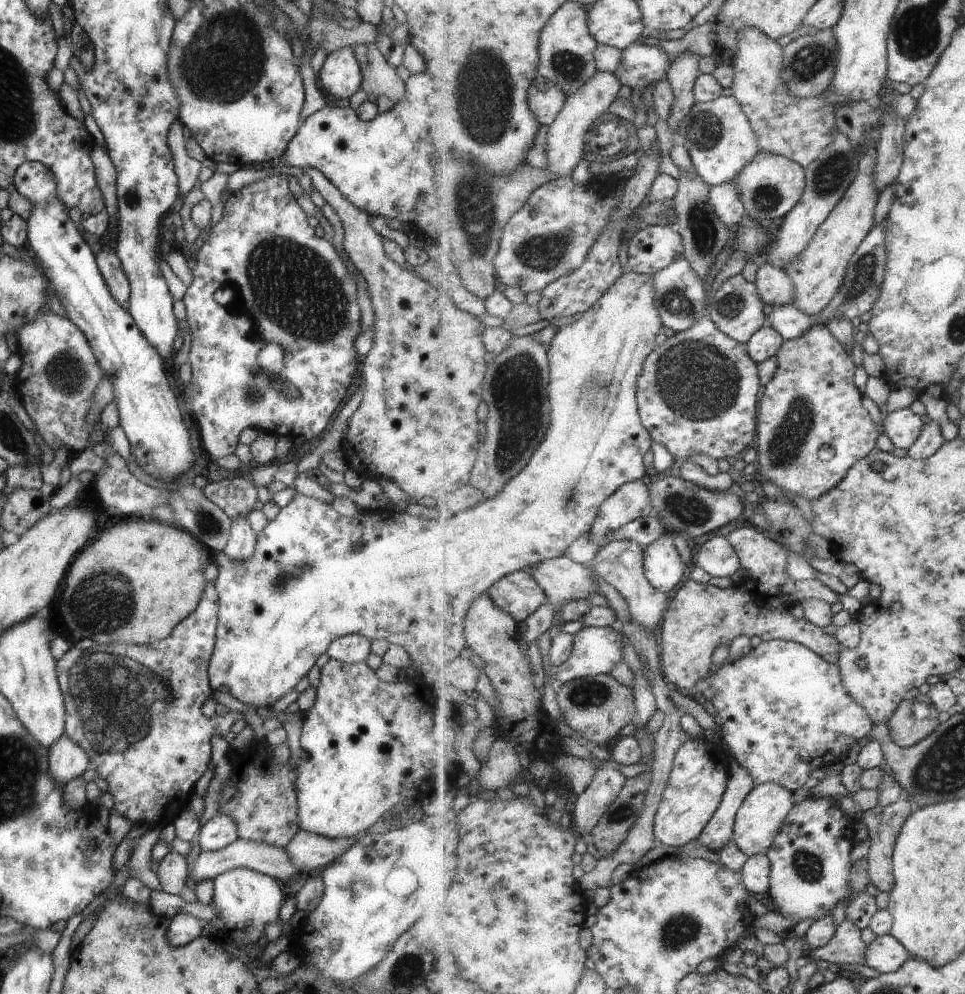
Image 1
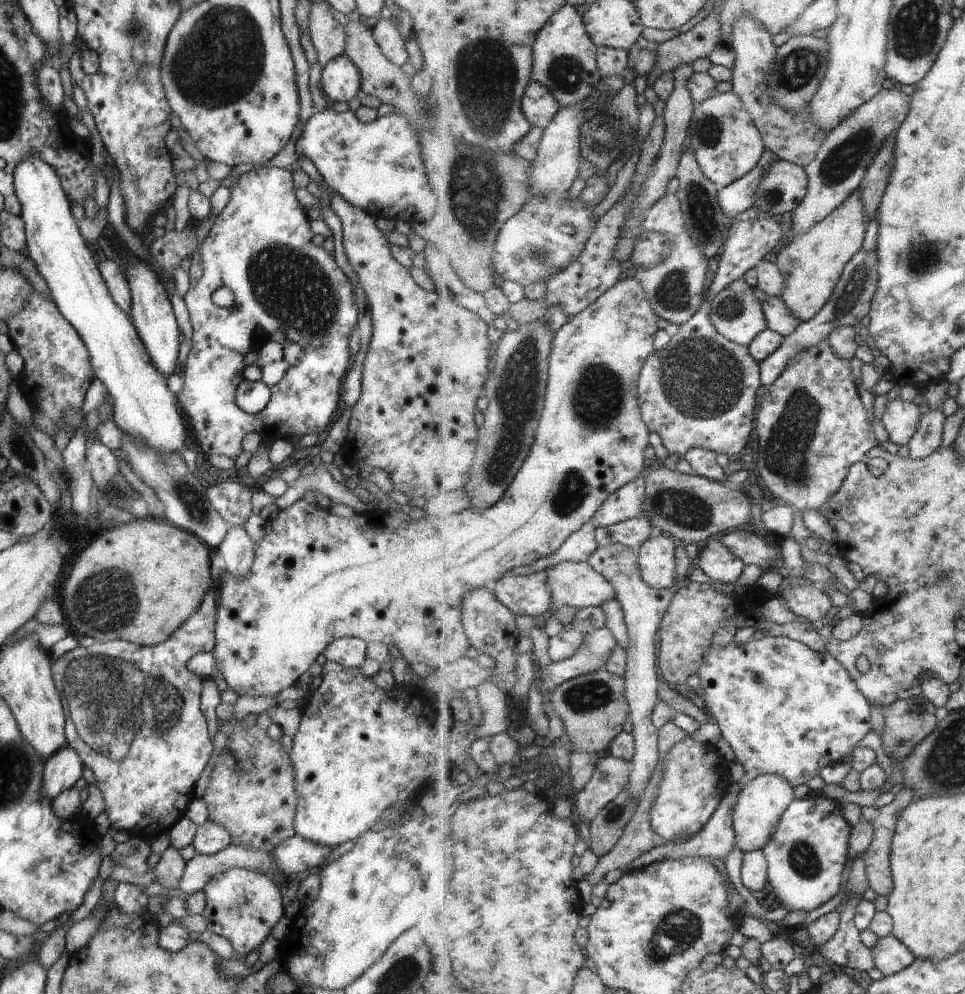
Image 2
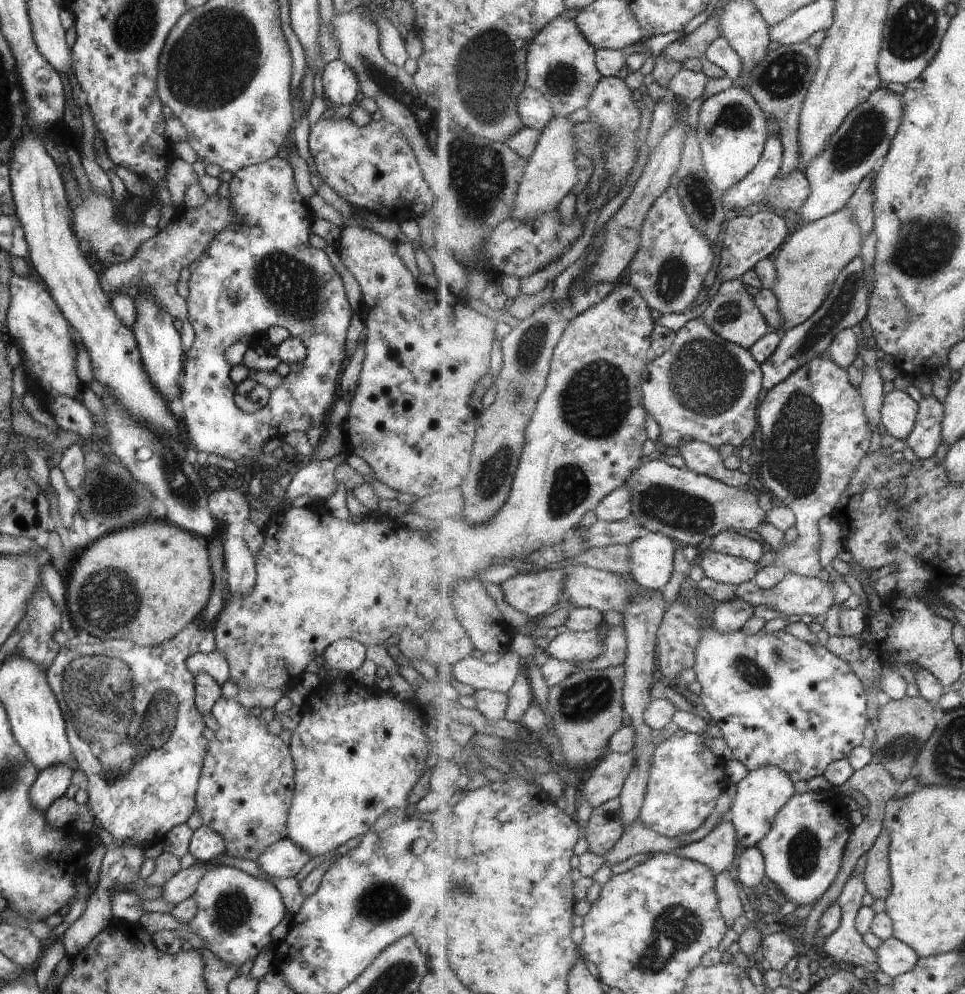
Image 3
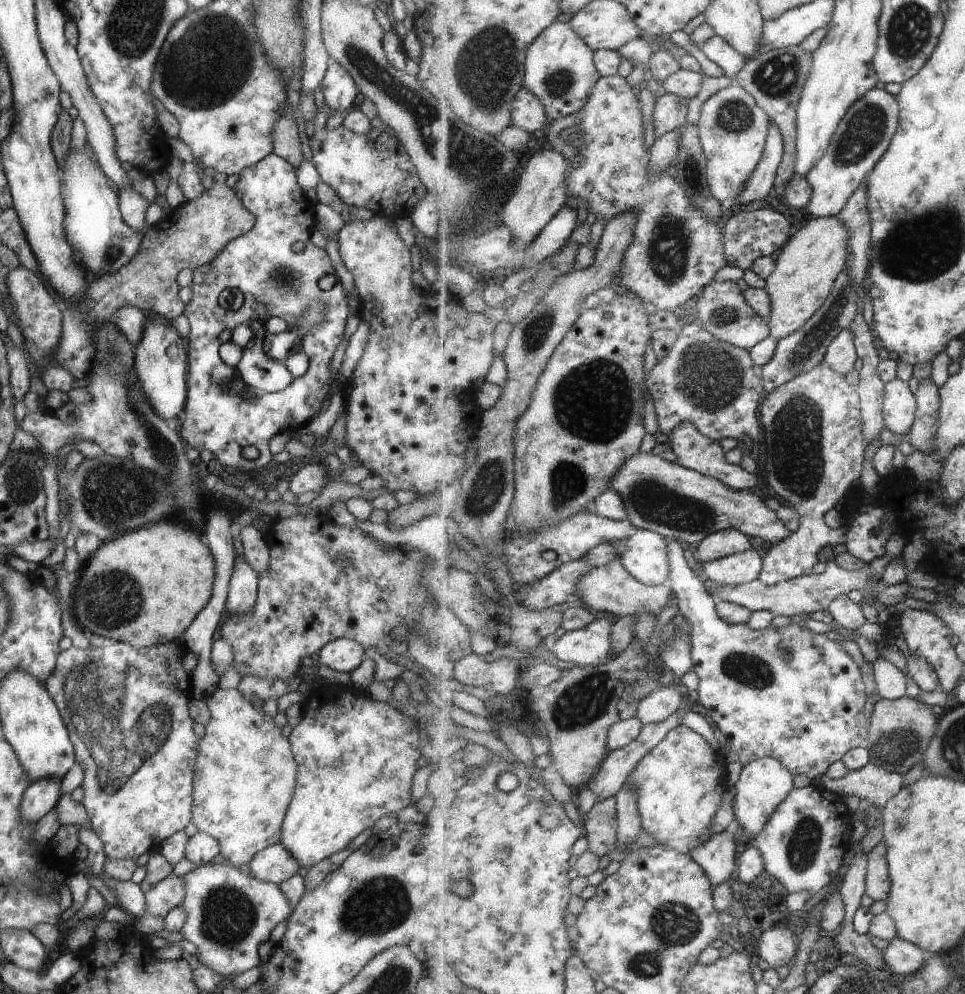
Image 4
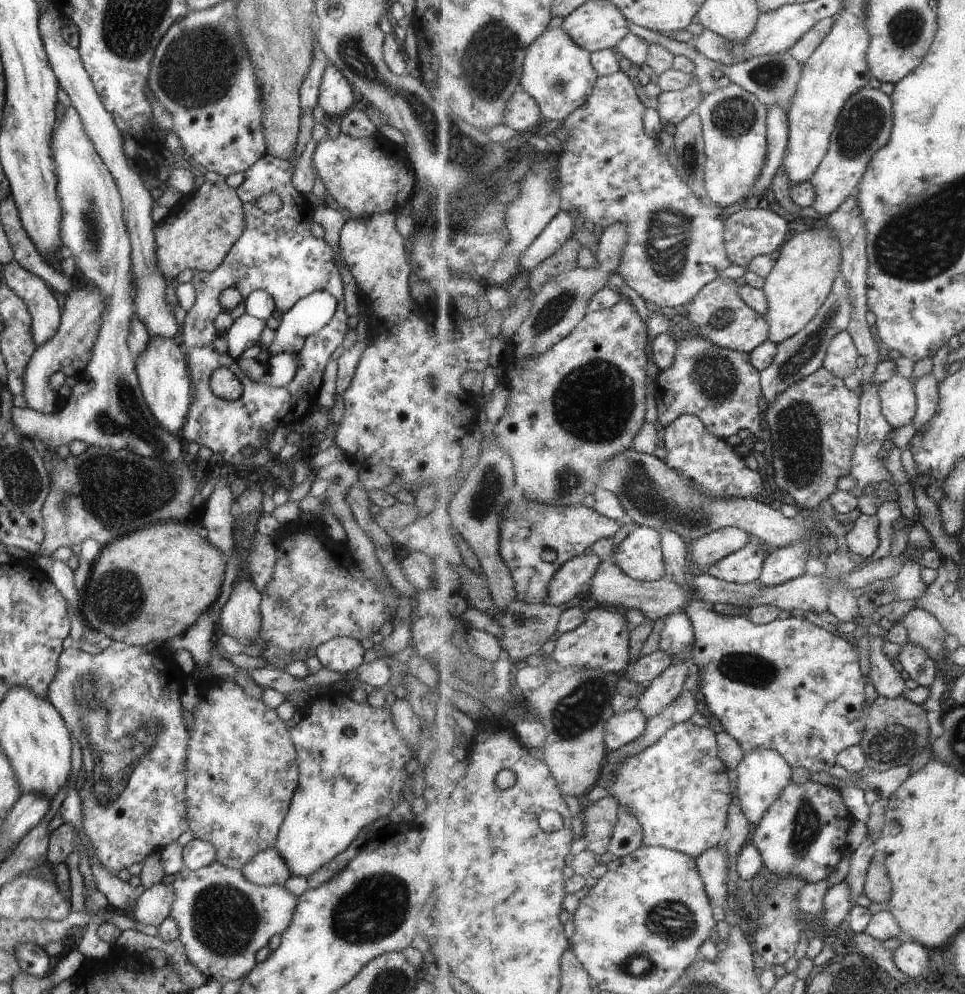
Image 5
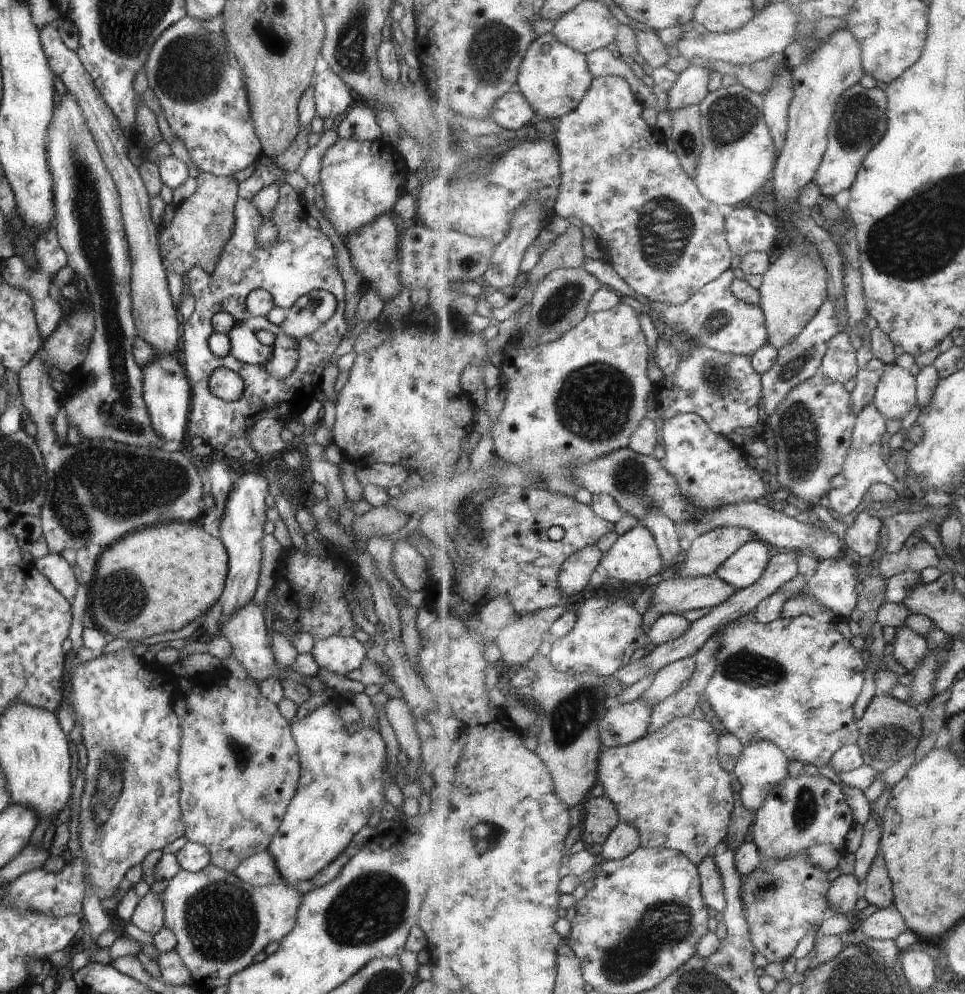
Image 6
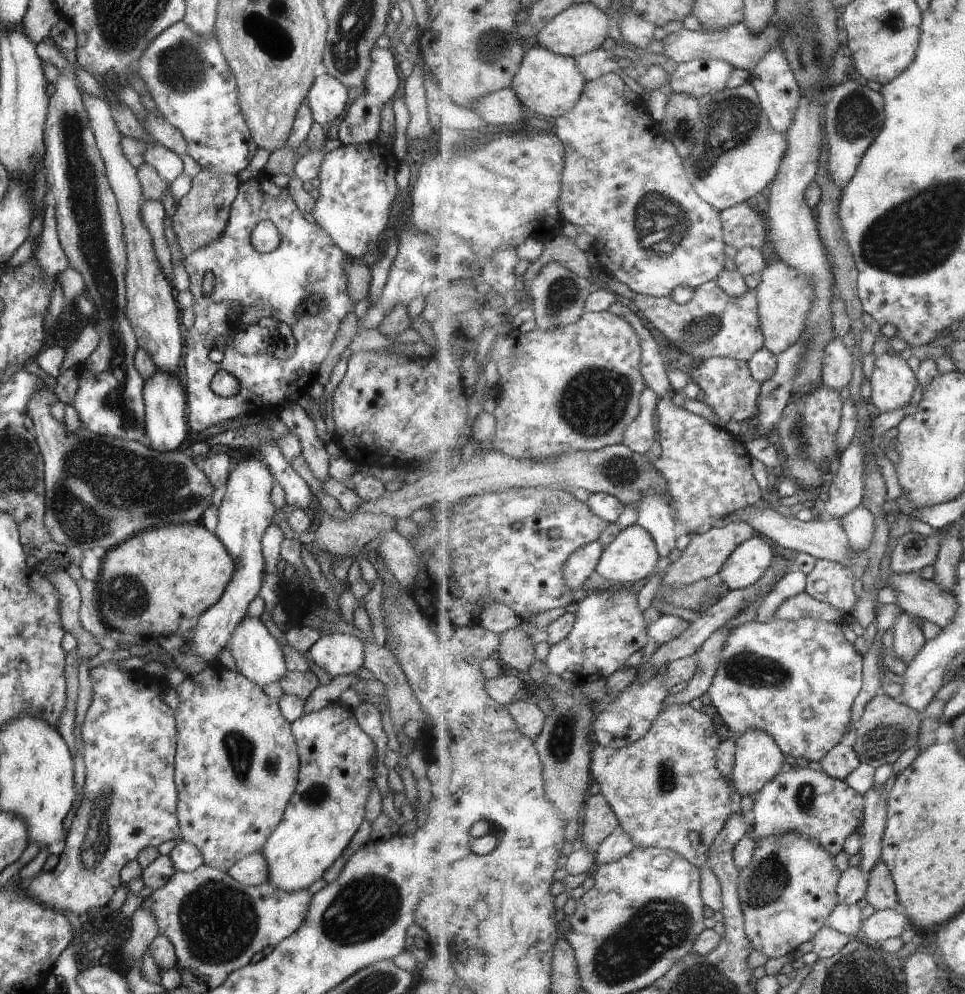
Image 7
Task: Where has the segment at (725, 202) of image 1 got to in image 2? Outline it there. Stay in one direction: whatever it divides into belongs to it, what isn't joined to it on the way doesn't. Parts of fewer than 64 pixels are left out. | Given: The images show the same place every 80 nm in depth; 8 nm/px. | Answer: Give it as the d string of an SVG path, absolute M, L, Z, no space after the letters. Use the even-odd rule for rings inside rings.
M766 149L759 164L748 175L732 185L720 187L718 190L718 203L720 209L730 219L735 219L737 216L741 216L745 210L753 208L755 191L758 182L761 180L762 172L765 167L770 167L770 164L777 158L776 154Z

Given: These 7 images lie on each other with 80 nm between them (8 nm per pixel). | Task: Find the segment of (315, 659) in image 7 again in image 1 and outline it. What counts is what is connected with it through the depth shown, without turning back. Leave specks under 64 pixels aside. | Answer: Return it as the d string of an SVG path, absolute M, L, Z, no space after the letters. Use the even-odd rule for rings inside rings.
M351 633L332 640L326 648L330 659L337 659L344 663L365 661L370 652L370 640L360 634Z

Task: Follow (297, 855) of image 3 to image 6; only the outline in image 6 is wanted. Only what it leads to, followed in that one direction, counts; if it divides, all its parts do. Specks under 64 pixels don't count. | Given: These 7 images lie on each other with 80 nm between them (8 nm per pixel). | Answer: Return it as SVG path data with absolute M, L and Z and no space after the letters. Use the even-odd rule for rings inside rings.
M267 850L248 856L234 868L232 873L254 887L283 882L276 862Z

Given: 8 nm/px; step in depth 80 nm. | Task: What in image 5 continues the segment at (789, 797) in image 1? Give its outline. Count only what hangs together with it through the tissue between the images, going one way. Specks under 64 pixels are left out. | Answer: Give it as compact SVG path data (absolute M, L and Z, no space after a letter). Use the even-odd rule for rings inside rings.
M759 749L746 756L736 768L737 798L740 800L740 810L744 817L755 827L761 822L768 808L781 796L782 790L791 782L792 766L777 751Z

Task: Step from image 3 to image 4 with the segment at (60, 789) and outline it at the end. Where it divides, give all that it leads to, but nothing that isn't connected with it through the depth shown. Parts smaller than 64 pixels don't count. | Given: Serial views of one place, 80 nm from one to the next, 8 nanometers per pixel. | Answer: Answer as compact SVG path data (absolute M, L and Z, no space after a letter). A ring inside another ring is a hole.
M53 777L31 781L20 800L20 819L31 825L53 809L61 796L60 784L61 779Z

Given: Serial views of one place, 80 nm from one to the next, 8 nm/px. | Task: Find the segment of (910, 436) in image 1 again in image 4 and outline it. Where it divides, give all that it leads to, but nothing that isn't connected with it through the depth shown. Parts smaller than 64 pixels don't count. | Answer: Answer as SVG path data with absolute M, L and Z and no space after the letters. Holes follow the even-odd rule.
M897 379L886 383L883 414L888 430L895 436L910 432L917 409L918 400L911 394L907 383Z

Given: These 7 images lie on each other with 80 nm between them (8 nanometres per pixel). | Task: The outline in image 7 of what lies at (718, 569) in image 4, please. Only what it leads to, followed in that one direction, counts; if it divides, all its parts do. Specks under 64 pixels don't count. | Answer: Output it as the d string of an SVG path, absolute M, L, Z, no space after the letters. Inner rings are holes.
M758 535L736 548L718 575L730 589L745 589L754 586L768 573L776 560L770 542Z

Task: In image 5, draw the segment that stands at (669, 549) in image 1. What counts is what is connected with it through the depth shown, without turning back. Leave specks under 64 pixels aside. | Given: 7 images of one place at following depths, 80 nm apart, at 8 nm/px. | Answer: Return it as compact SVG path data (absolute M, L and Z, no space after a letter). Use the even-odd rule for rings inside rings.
M639 526L628 534L611 554L618 567L631 578L660 581L666 577L666 562L657 529Z

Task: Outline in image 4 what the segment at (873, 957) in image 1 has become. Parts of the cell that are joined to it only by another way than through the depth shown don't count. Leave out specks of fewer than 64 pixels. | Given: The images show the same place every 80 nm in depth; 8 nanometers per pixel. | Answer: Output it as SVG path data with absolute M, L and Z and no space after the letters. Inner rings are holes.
M898 936L882 951L891 972L907 976L914 975L930 957L921 947Z

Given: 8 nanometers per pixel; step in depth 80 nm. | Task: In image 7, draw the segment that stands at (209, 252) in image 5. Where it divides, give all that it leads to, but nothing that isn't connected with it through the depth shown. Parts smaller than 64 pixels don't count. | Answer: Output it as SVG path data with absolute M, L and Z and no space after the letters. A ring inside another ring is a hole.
M202 170L196 176L193 176L191 188L176 203L172 215L172 230L179 245L181 265L185 256L188 256L197 248L213 242L215 238L219 238L225 224L227 224L230 205L237 196L237 190L237 177L233 175L212 174L207 170Z

